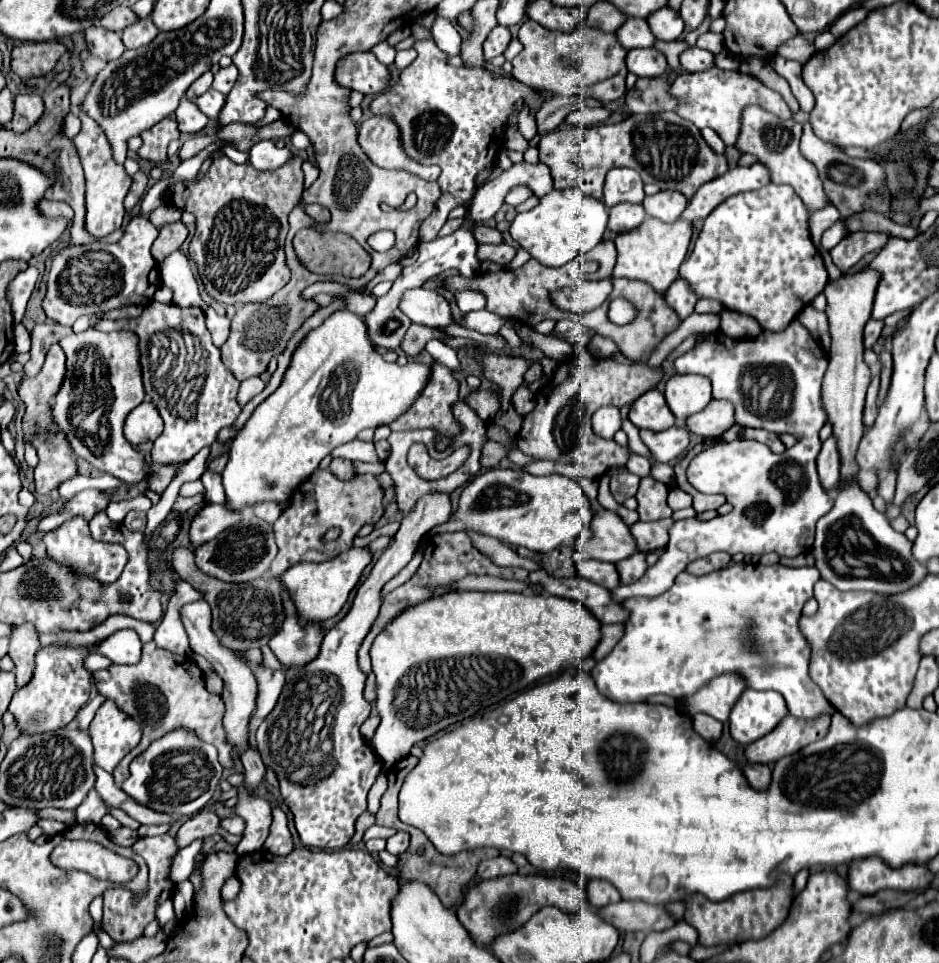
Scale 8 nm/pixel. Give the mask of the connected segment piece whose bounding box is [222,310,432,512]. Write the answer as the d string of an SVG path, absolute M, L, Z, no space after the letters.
M350 310L332 312L296 346L278 390L254 410L246 426L234 438L228 452L228 464L222 472L226 506L230 510L244 512L260 502L288 502L294 490L306 478L310 478L320 460L328 456L336 446L356 438L364 428L378 428L400 418L428 386L430 372L432 368L422 362L408 362L406 366L386 362L370 342L362 316Z

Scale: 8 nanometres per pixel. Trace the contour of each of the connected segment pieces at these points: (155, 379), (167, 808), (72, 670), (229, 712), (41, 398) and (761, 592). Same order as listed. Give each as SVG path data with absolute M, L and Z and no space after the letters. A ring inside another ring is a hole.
M152 302L152 306L148 306L138 318L122 318L122 320L128 324L128 328L122 328L122 330L130 330L130 332L138 334L138 338L140 338L140 354L142 354L142 356L140 356L140 364L142 364L142 370L144 370L146 394L150 396L152 404L158 408L158 412L160 412L160 416L162 416L162 420L164 420L164 432L154 440L152 462L154 462L154 464L172 464L172 462L184 462L184 460L190 460L198 450L202 450L204 446L214 444L216 434L218 434L222 428L232 426L232 422L238 418L238 414L240 414L240 410L242 410L240 404L238 404L238 400L236 400L236 394L238 394L238 386L240 386L240 382L230 374L230 370L224 368L224 364L222 364L222 360L220 360L220 350L218 350L218 348L212 344L212 340L210 340L208 328L206 328L206 324L204 324L204 312L202 312L200 308L178 308L178 306L174 306L174 304Z
M174 728L162 738L154 740L148 750L132 760L130 778L122 784L122 790L152 810L192 816L214 798L222 772L224 768L218 762L218 752L212 744L200 740L186 728Z
M50 646L50 648L42 648L36 654L36 668L32 674L32 682L16 690L8 708L16 718L16 726L22 734L56 732L74 720L76 712L88 702L88 694L90 694L92 674L84 670L82 666L84 658L86 658L84 648Z
M204 600L184 604L180 608L180 620L184 624L184 630L186 630L188 638L190 638L192 652L204 656L214 666L214 672L224 680L222 700L226 704L226 714L224 714L222 724L224 724L224 730L226 730L226 740L232 744L236 754L242 756L248 750L248 746L250 746L248 722L250 722L250 716L252 716L252 712L256 708L256 694L258 694L256 678L254 678L252 670L234 654L234 650L228 650L226 646L220 644L220 640L216 638L216 634L210 628L210 606Z
M54 344L46 354L46 362L44 362L42 370L32 378L28 378L28 376L22 378L22 382L18 386L18 396L26 404L24 438L30 438L34 442L34 446L38 450L38 458L40 458L38 466L34 468L34 480L36 480L38 494L48 494L62 480L78 474L78 464L72 458L72 450L68 446L68 440L64 438L64 434L60 432L56 422L52 422L52 416L50 416L50 402L52 402L56 390L60 388L60 382L64 380L64 370L66 370L64 362L66 362L66 356L64 356L62 348L58 344Z
M740 562L740 564L732 564L728 568L722 568L718 572L706 574L706 576L692 576L688 572L682 572L682 574L678 574L674 586L668 592L664 592L664 594L660 594L656 598L632 598L632 600L622 602L622 606L630 612L628 620L624 622L624 636L620 638L620 642L612 648L612 652L602 662L596 662L590 676L594 678L598 692L602 696L614 700L614 702L646 702L648 696L654 696L654 694L668 694L668 696L672 696L676 700L688 698L688 696L696 694L700 688L704 688L716 676L736 672L746 680L746 686L752 688L752 690L776 690L776 692L780 692L784 696L786 704L788 704L790 714L796 716L796 718L816 718L816 716L820 716L820 712L822 714L834 714L830 702L824 698L820 688L810 678L810 672L808 672L810 646L808 646L808 640L804 638L804 634L800 632L800 626L798 626L800 616L802 616L802 606L812 598L812 588L814 588L816 580L820 580L820 572L814 566L812 568L788 568L788 566L782 566L782 564L764 566L764 564L744 564L744 562ZM748 622L756 622L756 630L748 630Z

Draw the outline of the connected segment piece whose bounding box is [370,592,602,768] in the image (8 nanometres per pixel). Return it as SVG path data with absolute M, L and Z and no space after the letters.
M448 592L408 606L386 624L370 650L372 672L376 676L376 710L382 718L370 742L374 754L390 768L400 762L400 758L406 758L414 744L472 718L492 704L514 698L542 676L588 658L592 646L596 646L596 638L600 638L600 626L602 624L592 618L582 604L540 594Z

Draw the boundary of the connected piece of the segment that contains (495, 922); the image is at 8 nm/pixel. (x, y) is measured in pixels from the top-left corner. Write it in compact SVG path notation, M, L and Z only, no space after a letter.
M510 874L500 876L496 880L482 880L480 884L472 886L464 896L464 902L456 910L458 920L470 932L476 944L484 946L494 940L498 934L512 932L520 924L524 924L532 914L536 914L544 906L558 906L564 912L576 912L588 906L588 894L582 886L572 880L554 878L554 876L522 876Z

